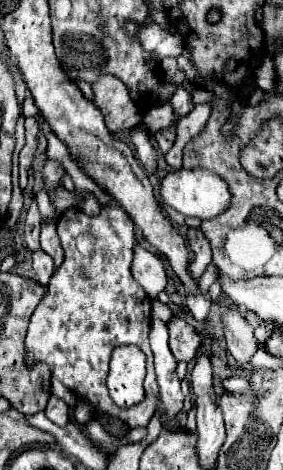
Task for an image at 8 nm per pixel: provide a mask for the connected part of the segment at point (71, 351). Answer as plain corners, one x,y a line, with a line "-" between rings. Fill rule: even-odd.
111,202
102,208
98,217
88,217
82,211
64,211
58,219
58,237
64,249
64,263
54,271
46,297
40,301
36,311
32,313
30,327
26,333
26,357
24,363
26,367
34,367
36,363
46,363
52,371
52,377
64,383
78,399
84,399
90,403
92,411
96,417
114,417
126,423
128,427
146,427
152,413
154,413
154,403
156,403
156,373
154,373
154,363
152,363
152,351
148,345
148,331
150,331
150,301
146,293
138,287
130,273
130,263
134,257
134,245
136,245
136,235
134,235
134,223
126,215
122,207
118,207
-
118,345
136,345
144,351
146,355
146,407
150,409
118,409
114,401
108,395
106,389
106,375
108,375
108,361
112,355
112,349

